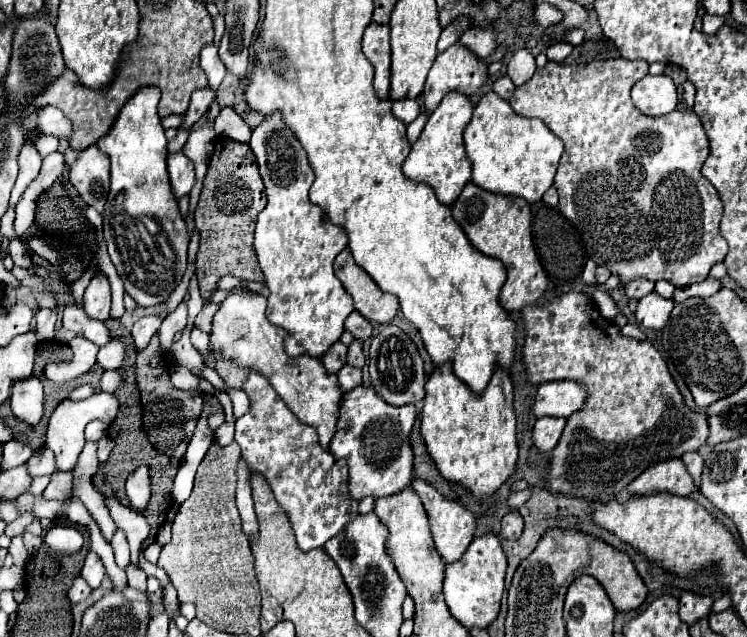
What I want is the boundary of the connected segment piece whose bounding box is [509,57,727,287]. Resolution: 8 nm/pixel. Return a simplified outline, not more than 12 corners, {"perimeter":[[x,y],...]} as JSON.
{"perimeter":[[549,61],[517,115],[565,143],[559,211],[621,277],[727,255],[695,111],[631,103],[647,61]]}

